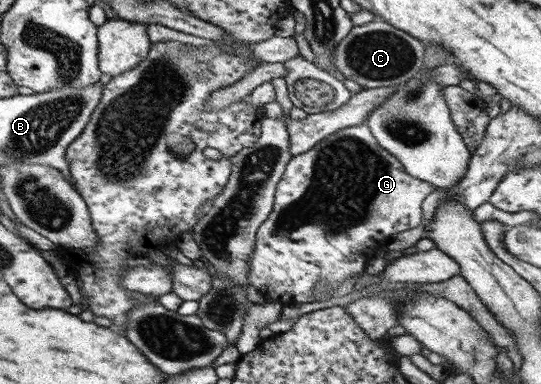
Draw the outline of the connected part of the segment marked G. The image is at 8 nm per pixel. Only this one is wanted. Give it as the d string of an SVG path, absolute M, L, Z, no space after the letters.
M363 123L353 127L345 127L332 133L325 137L325 139L319 141L319 143L315 143L315 146L311 147L311 150L293 156L286 164L284 173L281 175L273 194L273 209L271 209L271 213L269 213L267 219L259 225L255 232L253 249L247 260L249 269L249 271L247 271L247 284L262 294L265 301L279 302L282 305L293 305L294 302L313 302L313 290L317 282L323 284L325 288L336 289L338 285L343 283L348 277L361 277L365 271L368 260L374 255L377 249L381 248L381 246L389 240L391 235L399 233L400 231L407 231L407 229L419 225L419 221L421 221L422 217L421 203L423 203L425 197L434 189L437 189L437 187L409 176L405 170L403 170L401 163L375 142L367 124Z

